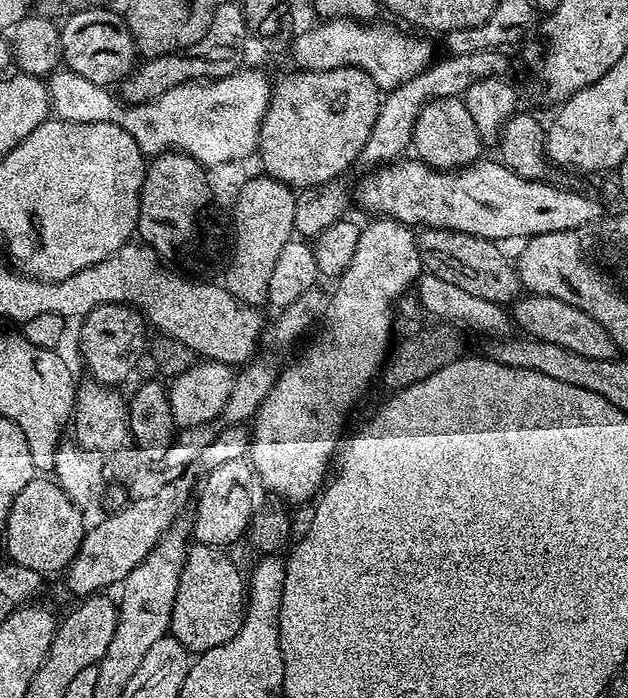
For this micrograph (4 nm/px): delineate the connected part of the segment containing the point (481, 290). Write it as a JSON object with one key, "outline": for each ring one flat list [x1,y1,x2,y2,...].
{"outline":[[445,228,419,229,416,245,421,265,431,275,443,278,446,282,454,282,470,294,478,298,486,298,486,302,511,306,520,299,522,285,516,273,516,265,503,252,501,245,494,240,487,240,474,234,462,234]]}

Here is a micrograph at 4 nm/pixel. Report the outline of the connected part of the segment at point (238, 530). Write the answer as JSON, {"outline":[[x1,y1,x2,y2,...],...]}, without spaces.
{"outline":[[247,459,227,460,222,462,222,466,214,466,214,470,210,470,203,477,204,485,199,485,196,500,196,517,190,523,190,532,194,537,195,543,209,544,211,548,227,549,228,544,232,544,235,540,245,539,246,533,249,531,253,516,257,515,256,495,261,495,260,479,257,478,256,472,252,469,251,463]]}

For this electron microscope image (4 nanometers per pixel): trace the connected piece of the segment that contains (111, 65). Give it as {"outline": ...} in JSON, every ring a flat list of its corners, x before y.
{"outline":[[107,6,82,10,82,14,67,17,59,31,63,67,74,74,82,74,82,78,90,78,90,82,115,85,137,63,136,43,128,29,127,19,121,13,119,16,111,12]]}

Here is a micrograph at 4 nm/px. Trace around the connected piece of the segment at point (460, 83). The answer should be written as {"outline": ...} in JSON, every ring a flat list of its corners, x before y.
{"outline":[[487,48,470,54,449,55,448,60,437,59,424,72,410,78,402,86,391,89,383,97,380,113,370,130,370,138,366,146,362,146,359,163,368,164,364,166,376,166,393,158,403,157,407,153,404,151,409,151,416,119,425,104,446,96,463,97,464,91,474,86,474,82,491,76,503,77,508,68,508,60,504,54,503,51]]}

